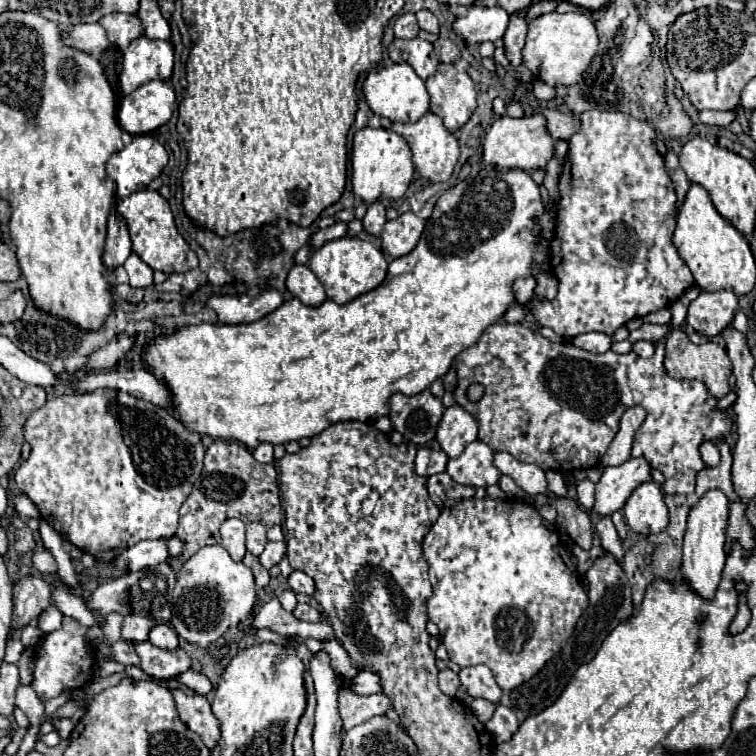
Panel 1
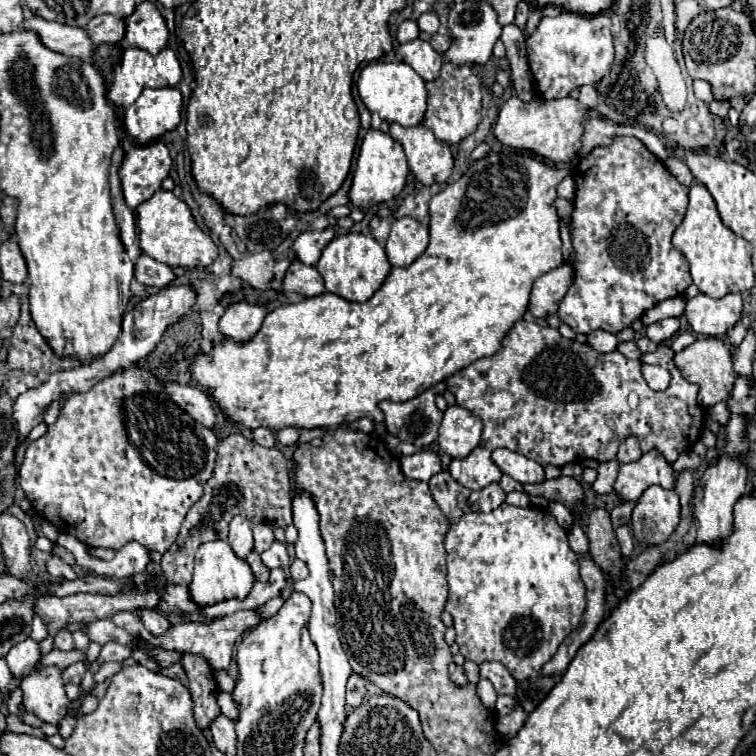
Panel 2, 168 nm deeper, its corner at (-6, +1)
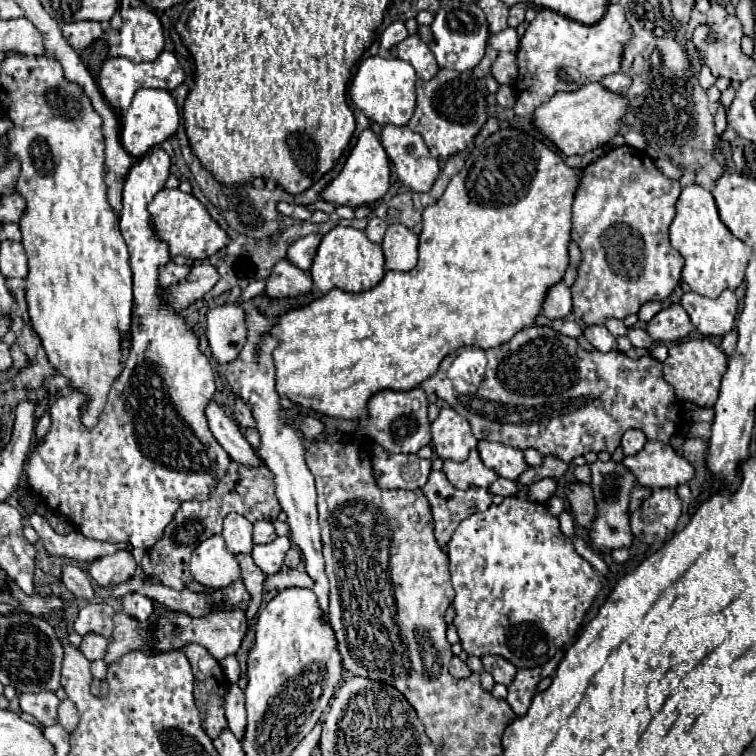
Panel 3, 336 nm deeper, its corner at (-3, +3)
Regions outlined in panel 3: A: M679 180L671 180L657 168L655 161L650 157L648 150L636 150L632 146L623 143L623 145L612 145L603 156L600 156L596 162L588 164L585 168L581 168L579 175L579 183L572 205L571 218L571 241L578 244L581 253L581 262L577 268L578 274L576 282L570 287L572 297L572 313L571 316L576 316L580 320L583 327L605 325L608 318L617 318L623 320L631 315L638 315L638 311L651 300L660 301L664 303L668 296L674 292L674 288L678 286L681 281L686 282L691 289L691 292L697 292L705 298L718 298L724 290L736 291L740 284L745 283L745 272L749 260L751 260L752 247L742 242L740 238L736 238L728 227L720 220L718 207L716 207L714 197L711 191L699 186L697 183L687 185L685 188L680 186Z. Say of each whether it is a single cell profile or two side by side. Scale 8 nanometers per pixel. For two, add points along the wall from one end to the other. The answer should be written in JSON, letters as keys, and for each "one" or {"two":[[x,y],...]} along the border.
{"A":{"two":[[682,188],[675,202],[675,215],[668,226],[668,238],[683,259],[683,280]]}}

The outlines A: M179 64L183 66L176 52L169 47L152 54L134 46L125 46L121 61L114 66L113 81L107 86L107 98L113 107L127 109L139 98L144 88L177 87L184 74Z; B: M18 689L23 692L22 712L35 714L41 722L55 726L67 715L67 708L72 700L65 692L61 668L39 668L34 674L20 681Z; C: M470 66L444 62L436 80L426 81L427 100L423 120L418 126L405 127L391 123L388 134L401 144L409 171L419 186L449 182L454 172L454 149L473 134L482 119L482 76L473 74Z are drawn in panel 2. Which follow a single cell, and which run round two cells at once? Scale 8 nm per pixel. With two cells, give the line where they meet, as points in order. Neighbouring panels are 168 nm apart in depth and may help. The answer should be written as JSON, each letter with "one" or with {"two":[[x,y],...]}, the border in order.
{"A":"one","B":"one","C":{"two":[[420,123],[427,127],[442,143],[453,149]]}}

